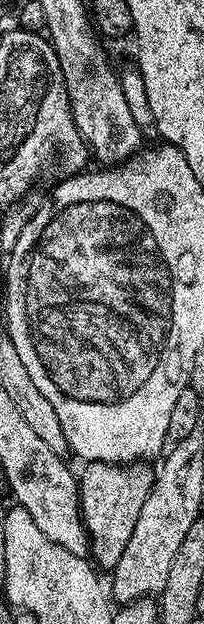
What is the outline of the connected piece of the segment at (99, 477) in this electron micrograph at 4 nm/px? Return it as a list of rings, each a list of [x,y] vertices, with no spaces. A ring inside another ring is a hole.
[[[144,461],[132,464],[85,462],[83,468],[85,471],[79,474],[81,518],[85,522],[85,531],[89,533],[91,558],[102,571],[112,572],[127,549],[131,532],[135,532],[139,511],[153,487],[155,470]]]

